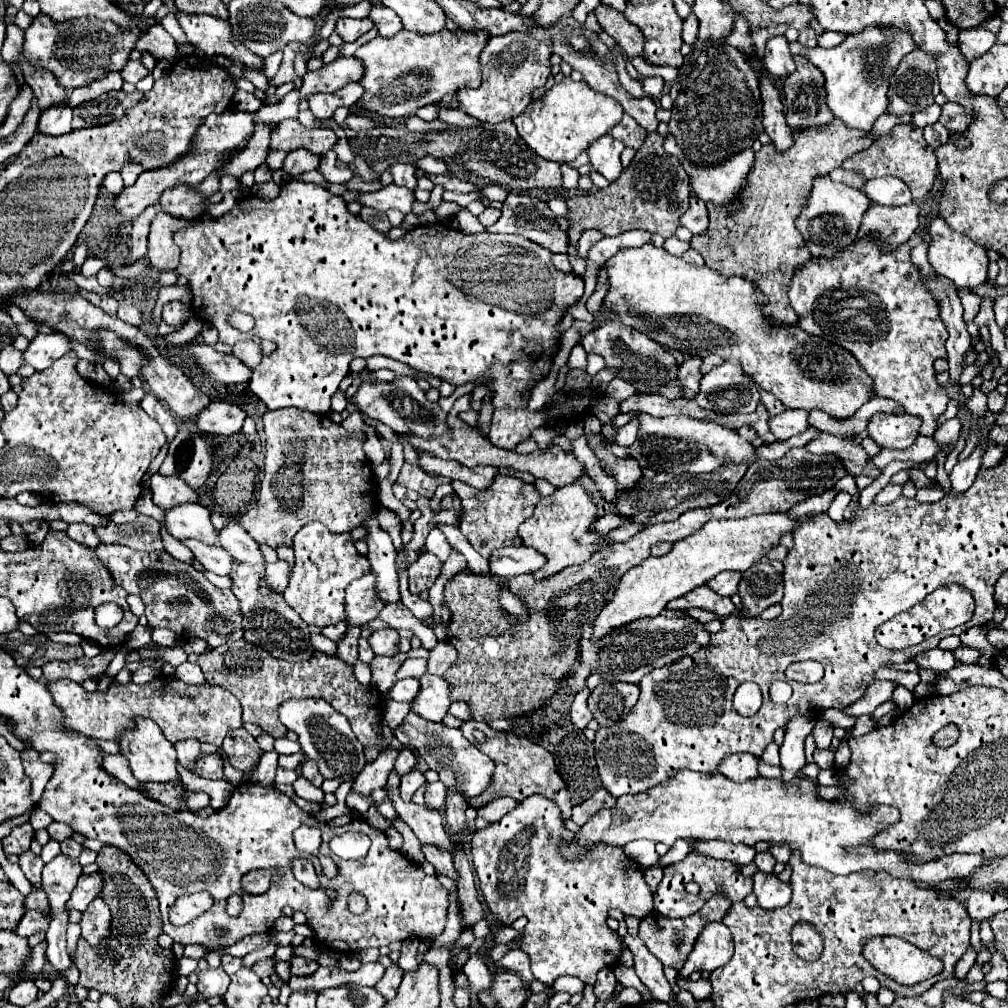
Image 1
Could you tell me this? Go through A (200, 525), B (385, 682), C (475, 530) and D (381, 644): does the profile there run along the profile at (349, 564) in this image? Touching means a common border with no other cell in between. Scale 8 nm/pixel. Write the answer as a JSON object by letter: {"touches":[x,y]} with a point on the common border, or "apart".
{"A":"apart","B":"apart","C":"apart","D":"apart"}

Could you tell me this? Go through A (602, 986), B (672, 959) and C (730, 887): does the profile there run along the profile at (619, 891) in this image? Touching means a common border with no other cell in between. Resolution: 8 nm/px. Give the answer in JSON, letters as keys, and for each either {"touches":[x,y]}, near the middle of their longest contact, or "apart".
{"A":{"touches":[602,967]},"B":{"touches":[647,915]},"C":{"touches":[653,901]}}

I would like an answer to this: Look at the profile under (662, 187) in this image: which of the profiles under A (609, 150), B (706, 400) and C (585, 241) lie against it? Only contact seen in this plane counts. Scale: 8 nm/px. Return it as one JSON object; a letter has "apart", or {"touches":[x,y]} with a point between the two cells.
{"A":{"touches":[618,176]},"B":"apart","C":{"touches":[589,228]}}

